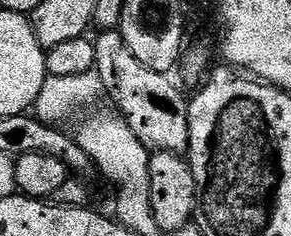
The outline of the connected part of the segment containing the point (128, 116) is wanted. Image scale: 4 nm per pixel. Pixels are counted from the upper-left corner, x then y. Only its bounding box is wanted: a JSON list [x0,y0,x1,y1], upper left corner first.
[93,30,189,153]

